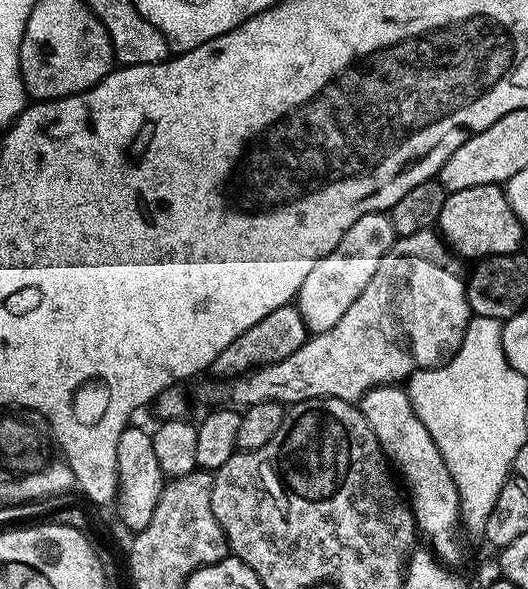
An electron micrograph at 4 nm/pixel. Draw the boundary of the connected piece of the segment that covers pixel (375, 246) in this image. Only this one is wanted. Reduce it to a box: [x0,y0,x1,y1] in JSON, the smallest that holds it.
[295,213,395,334]

